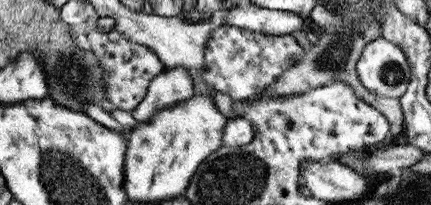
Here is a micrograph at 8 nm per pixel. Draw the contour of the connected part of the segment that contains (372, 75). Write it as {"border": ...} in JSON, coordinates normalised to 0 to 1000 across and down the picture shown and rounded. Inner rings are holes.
{"border":[[[889,180],[847,220],[826,351],[847,420],[872,468],[928,483],[944,444],[954,332],[935,244]]]}

